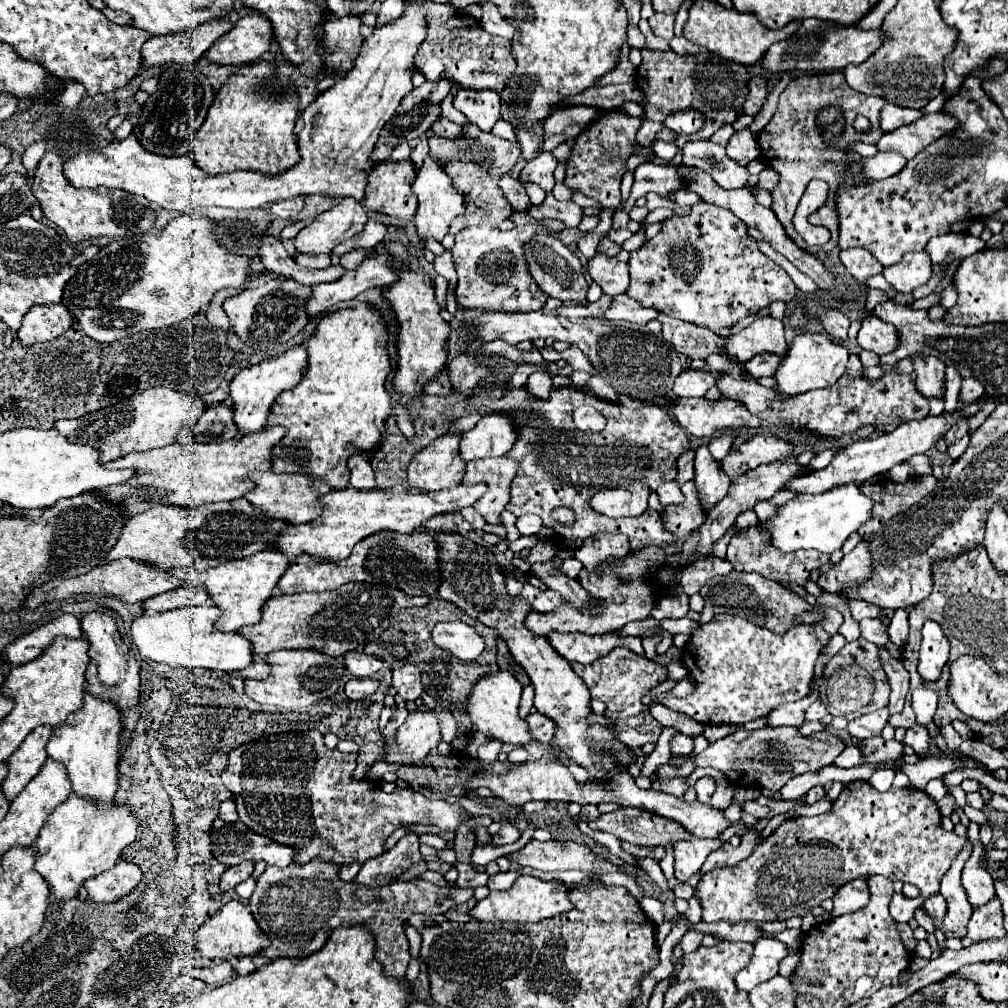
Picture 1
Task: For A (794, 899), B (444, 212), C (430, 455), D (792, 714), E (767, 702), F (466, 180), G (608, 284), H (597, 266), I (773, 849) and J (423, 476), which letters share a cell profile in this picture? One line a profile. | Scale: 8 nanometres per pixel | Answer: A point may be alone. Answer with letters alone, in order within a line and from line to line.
A I
B
C J
D
E
F
G H

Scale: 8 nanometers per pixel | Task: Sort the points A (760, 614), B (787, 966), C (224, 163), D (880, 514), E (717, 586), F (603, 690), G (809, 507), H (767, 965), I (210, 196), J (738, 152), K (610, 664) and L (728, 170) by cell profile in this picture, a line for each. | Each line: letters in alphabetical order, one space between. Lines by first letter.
A E
B
C
D
F K
G
H
I
J
L

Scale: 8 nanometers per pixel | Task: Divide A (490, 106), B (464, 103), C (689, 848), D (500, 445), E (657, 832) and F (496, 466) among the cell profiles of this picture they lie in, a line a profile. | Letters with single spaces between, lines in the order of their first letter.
A B
C
D
E
F

